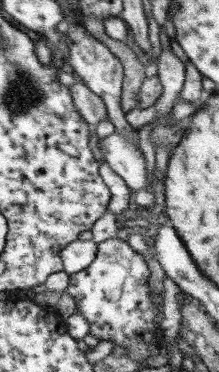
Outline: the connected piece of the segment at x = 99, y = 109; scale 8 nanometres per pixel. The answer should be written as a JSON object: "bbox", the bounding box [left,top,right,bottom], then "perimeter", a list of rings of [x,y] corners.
{"bbox":[68,79,108,127],"perimeter":[[[80,79],[77,80],[77,83],[69,85],[68,88],[71,96],[73,96],[75,108],[79,110],[83,120],[88,122],[90,126],[95,127],[99,121],[108,118],[108,110],[103,99],[89,90]]]}

